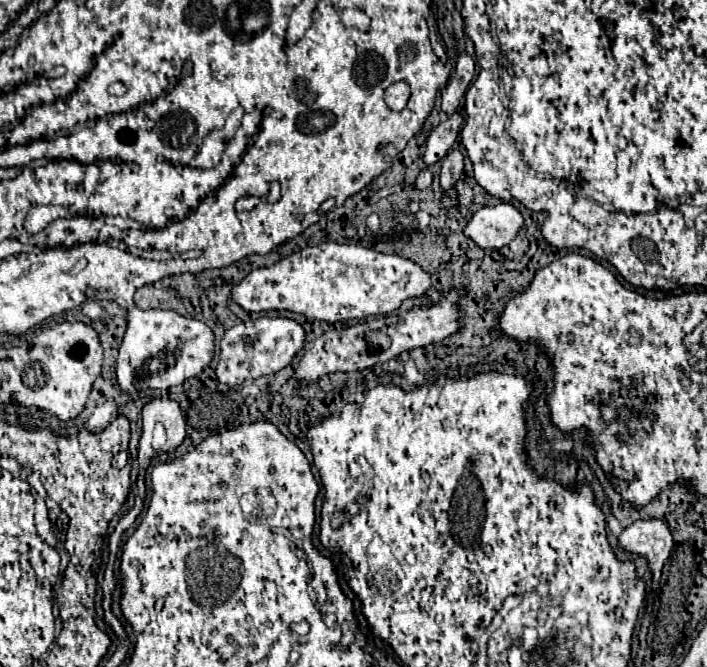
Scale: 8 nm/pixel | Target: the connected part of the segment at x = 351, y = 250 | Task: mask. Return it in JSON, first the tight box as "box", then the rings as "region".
{"box":[233,242,431,322],"region":[[[327,242],[327,246],[307,246],[269,268],[253,270],[233,288],[233,298],[249,312],[291,310],[313,320],[337,322],[391,314],[407,298],[425,296],[431,282],[429,272],[397,254],[381,254],[357,244]]]}

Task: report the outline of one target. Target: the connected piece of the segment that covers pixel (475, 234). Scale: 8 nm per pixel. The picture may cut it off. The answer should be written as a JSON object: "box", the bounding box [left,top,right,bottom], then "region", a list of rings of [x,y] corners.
{"box":[463,202,521,248],"region":[[[501,202],[493,208],[485,206],[477,210],[463,232],[481,248],[503,248],[517,236],[521,224],[521,212],[507,202]]]}

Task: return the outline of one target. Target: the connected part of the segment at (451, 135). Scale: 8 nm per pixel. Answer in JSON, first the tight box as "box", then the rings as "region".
{"box":[423,114,463,166],"region":[[[453,114],[445,122],[441,122],[437,128],[431,130],[431,134],[427,138],[427,148],[423,154],[423,162],[427,166],[433,166],[445,158],[445,154],[451,150],[451,146],[455,144],[455,140],[459,136],[461,124],[463,124],[461,114]]]}

